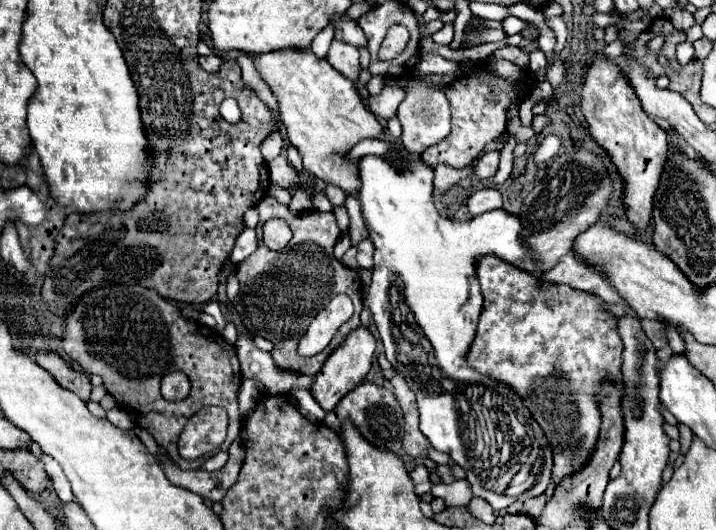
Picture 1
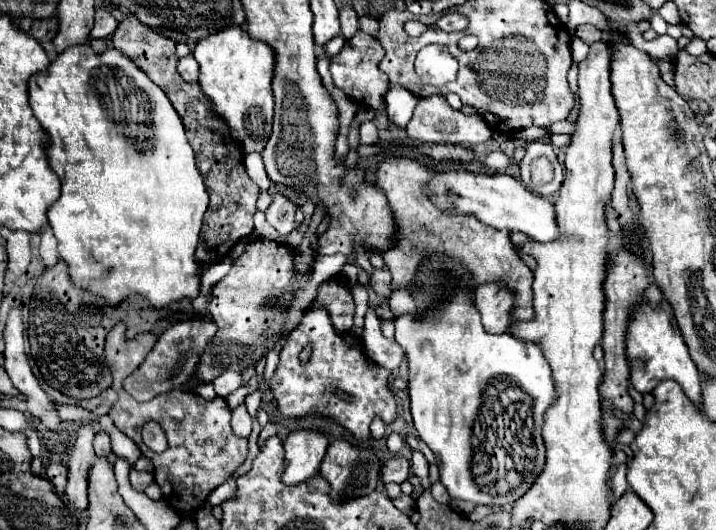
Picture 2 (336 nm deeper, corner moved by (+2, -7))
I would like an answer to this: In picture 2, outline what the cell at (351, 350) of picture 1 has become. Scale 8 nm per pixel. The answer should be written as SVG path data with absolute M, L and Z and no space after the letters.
M296 430L292 432L286 442L286 470L284 470L284 482L286 484L298 484L310 478L318 472L320 462L326 454L328 446L328 434L320 430Z

